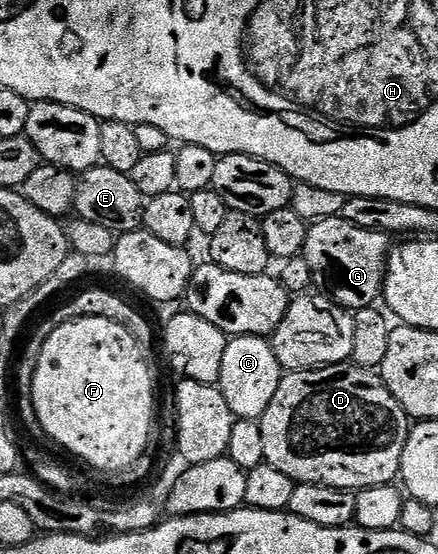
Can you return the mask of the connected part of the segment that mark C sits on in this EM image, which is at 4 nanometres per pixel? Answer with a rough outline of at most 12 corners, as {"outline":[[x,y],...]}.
{"outline":[[231,337],[216,385],[235,419],[260,420],[283,373],[273,345]]}

